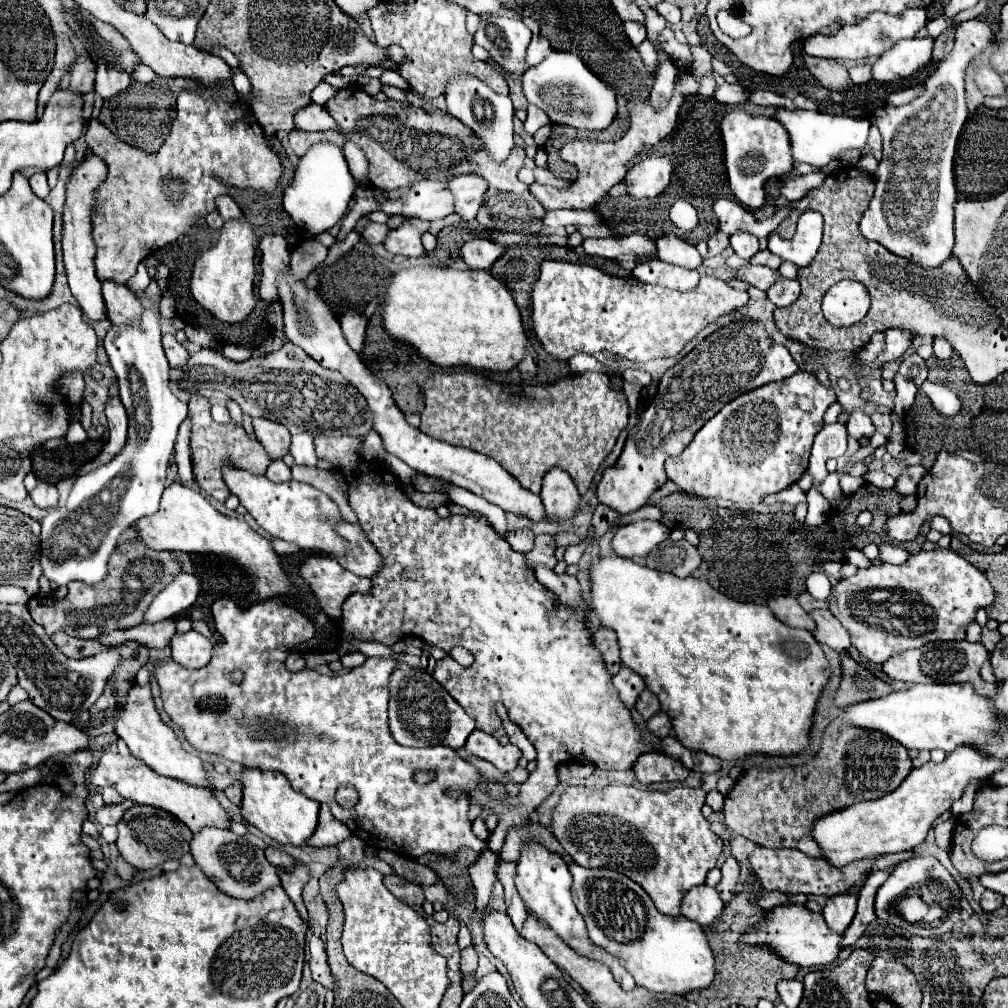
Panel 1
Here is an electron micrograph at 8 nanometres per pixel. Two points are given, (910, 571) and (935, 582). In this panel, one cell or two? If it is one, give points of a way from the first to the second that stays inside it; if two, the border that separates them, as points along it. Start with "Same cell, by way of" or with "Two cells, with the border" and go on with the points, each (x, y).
Same cell, by way of (922, 578)

